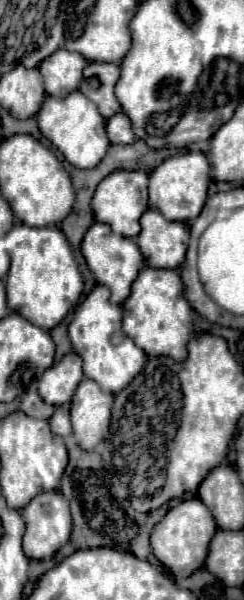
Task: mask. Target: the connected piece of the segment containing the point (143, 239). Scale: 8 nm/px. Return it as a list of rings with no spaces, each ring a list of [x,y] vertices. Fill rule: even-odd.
[[[146,210],[140,218],[142,232],[136,238],[148,266],[178,268],[184,262],[188,246],[188,228],[184,222],[168,222],[160,212]]]

